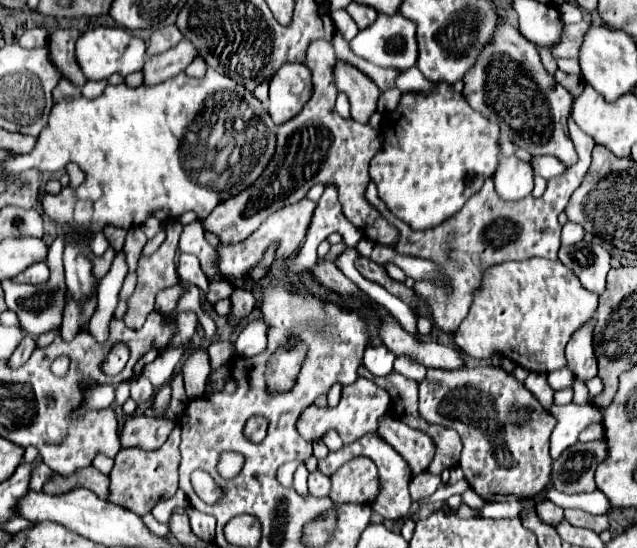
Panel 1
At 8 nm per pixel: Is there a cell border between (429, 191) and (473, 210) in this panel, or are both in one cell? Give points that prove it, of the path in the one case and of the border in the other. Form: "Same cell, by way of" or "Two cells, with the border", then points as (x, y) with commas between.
Two cells, with the border (418, 230), (436, 227), (436, 225), (440, 225), (446, 219), (461, 211), (461, 208), (468, 202), (468, 199), (480, 191), (484, 181), (492, 178)

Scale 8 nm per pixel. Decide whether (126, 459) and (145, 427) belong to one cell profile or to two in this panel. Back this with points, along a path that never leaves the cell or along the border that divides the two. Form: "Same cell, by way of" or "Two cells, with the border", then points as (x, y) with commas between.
Two cells, with the border (121, 448), (140, 448), (146, 451), (159, 449), (166, 443), (176, 424)

